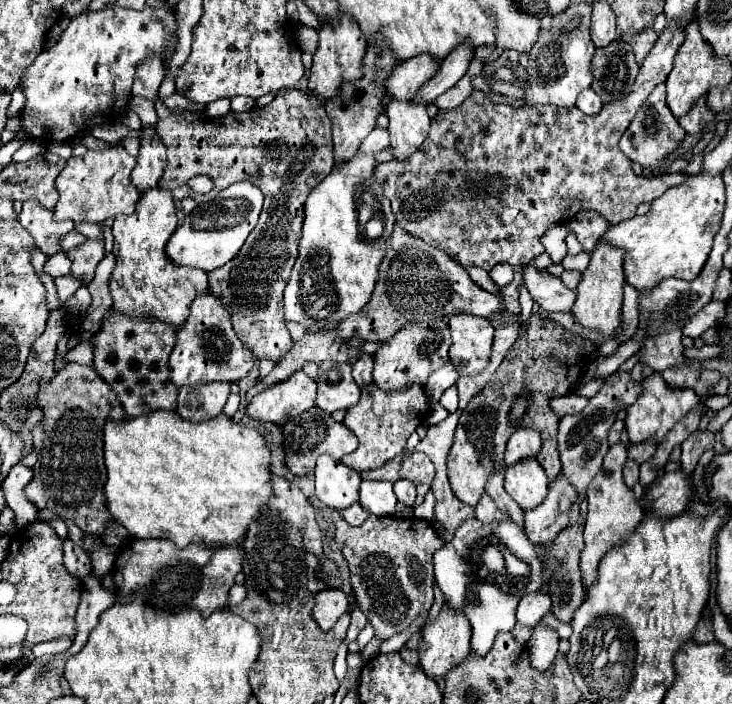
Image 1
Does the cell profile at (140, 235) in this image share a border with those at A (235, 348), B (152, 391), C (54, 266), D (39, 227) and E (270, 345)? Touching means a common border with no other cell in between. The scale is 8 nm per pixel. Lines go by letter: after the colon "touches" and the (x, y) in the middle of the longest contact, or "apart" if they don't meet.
A: touches (189, 306)
B: touches (144, 314)
C: apart
D: apart
E: touches (167, 190)

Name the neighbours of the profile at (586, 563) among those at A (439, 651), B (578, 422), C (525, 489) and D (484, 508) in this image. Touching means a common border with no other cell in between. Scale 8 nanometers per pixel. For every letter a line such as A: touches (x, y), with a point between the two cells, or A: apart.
A: apart
B: touches (597, 472)
C: apart
D: apart

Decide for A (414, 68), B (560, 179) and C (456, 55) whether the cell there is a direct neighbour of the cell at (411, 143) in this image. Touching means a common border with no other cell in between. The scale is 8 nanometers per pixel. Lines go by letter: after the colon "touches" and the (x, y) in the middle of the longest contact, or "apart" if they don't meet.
A: touches (402, 99)
B: touches (418, 147)
C: touches (420, 101)

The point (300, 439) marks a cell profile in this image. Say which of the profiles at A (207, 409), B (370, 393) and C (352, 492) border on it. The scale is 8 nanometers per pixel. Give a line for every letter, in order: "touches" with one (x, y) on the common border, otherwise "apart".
A: apart
B: touches (356, 438)
C: touches (325, 455)

